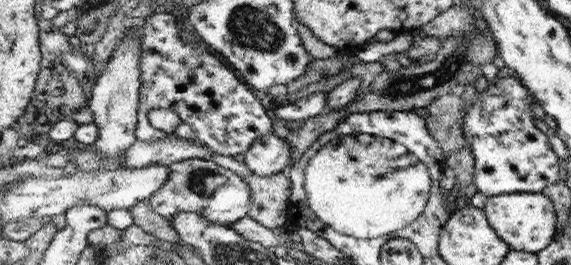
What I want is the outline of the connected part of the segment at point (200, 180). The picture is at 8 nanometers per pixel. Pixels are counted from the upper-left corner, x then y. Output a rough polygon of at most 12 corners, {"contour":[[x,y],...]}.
{"contour":[[210,159],[170,164],[149,201],[218,224],[244,218],[248,184]]}

